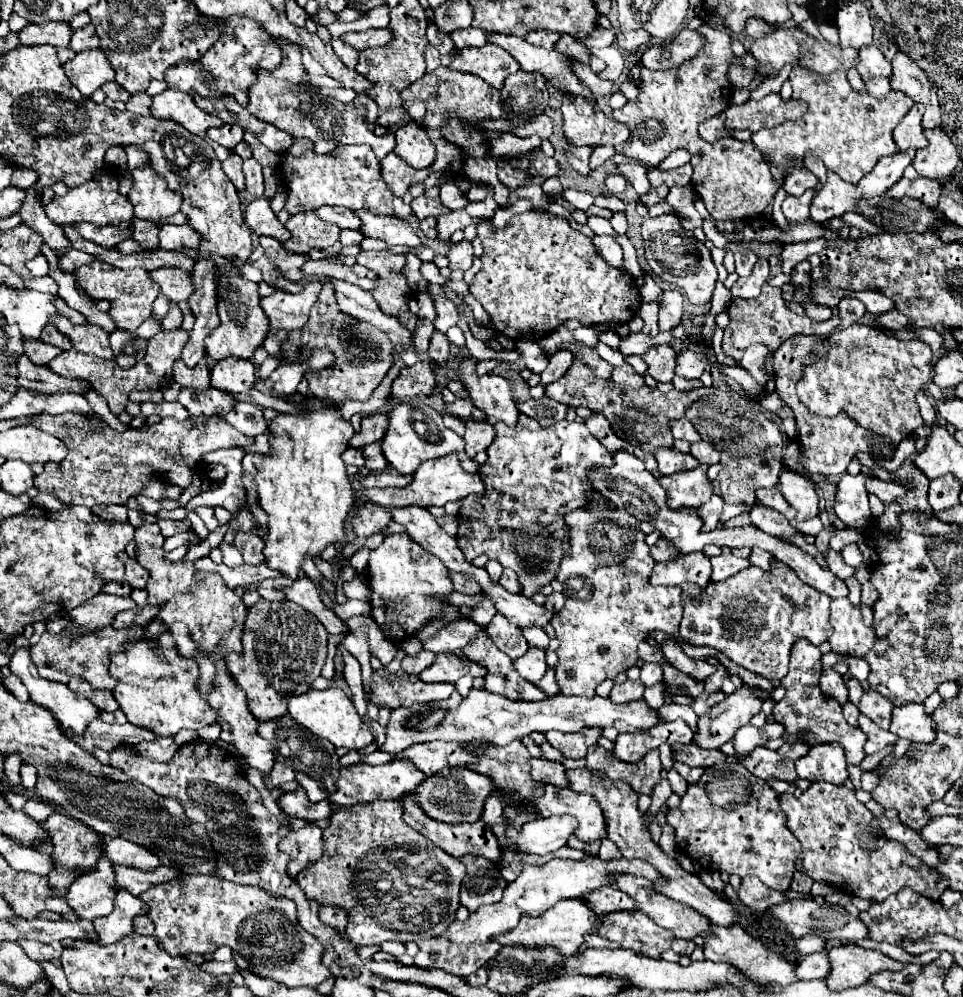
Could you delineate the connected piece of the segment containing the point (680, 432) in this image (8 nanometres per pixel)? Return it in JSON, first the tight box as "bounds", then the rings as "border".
{"bounds":[669,418,700,443],"border":[[[685,418],[679,420],[671,420],[669,422],[669,428],[671,430],[672,424],[672,434],[675,439],[684,439],[688,442],[695,443],[700,441],[700,435],[694,428],[693,424],[686,420]]]}

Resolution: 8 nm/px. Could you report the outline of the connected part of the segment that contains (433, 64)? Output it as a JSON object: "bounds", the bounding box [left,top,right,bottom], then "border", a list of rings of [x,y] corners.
{"bounds":[424,46,440,72],"border":[[[428,46],[426,48],[424,58],[426,58],[426,64],[428,64],[426,66],[426,72],[432,72],[432,70],[436,70],[440,66],[440,54],[438,54],[438,50],[434,46]]]}

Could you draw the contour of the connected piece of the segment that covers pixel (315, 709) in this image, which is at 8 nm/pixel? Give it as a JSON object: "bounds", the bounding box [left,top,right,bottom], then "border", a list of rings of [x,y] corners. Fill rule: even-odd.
{"bounds":[288,688,374,750],"border":[[[328,688],[328,690],[308,690],[300,696],[292,696],[288,700],[288,714],[302,724],[304,728],[308,728],[312,734],[330,740],[336,748],[344,746],[348,750],[362,750],[368,744],[372,744],[374,734],[370,732],[370,728],[364,724],[362,716],[356,712],[352,698],[338,688]]]}

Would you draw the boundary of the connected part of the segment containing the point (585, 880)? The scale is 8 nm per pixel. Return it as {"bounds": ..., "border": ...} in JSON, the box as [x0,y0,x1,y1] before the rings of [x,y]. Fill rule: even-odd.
{"bounds":[414,856,662,976],"border":[[[590,856],[584,860],[556,858],[544,866],[526,866],[520,872],[520,876],[508,884],[500,902],[496,902],[492,906],[478,908],[476,912],[472,912],[468,916],[466,922],[454,920],[448,926],[448,930],[434,940],[420,940],[418,942],[420,950],[414,956],[414,962],[416,962],[416,966],[442,968],[442,970],[458,974],[458,976],[468,976],[470,972],[476,972],[480,966],[484,966],[490,958],[494,958],[496,952],[502,948],[500,944],[490,942],[490,938],[496,934],[506,934],[512,928],[516,928],[520,916],[524,916],[524,914],[538,916],[540,912],[544,912],[546,908],[552,908],[556,902],[560,902],[564,898],[584,896],[584,894],[588,894],[600,886],[612,884],[618,874],[638,874],[638,876],[644,876],[648,880],[662,882],[656,868],[644,860],[620,858],[620,860],[606,862],[606,860],[600,860],[598,856]]]}

